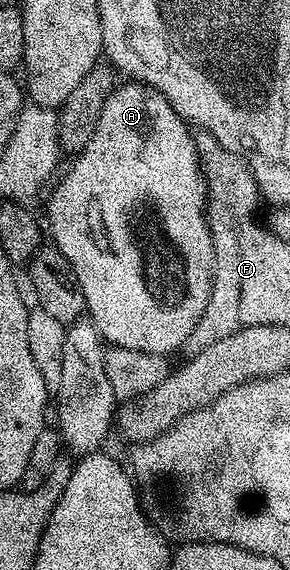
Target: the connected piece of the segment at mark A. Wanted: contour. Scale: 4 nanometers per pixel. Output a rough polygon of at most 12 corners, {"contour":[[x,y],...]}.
{"contour":[[126,80],[46,206],[111,347],[172,355],[214,276],[187,119]]}

